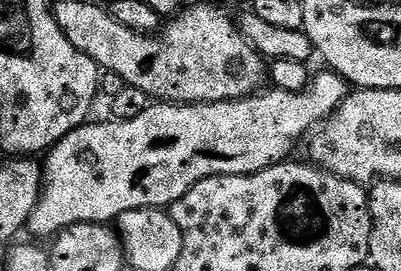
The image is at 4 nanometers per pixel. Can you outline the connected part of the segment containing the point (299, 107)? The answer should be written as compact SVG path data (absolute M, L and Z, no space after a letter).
M328 69L322 70L322 72L322 75L314 74L309 86L299 93L265 89L260 93L250 95L248 99L232 99L222 103L166 103L157 101L147 109L147 113L139 113L139 117L117 119L112 121L113 123L93 123L94 121L89 121L82 126L76 127L71 133L67 133L67 137L63 137L54 147L50 147L44 156L41 196L29 218L27 224L28 234L38 235L38 237L33 236L38 240L46 239L46 241L49 241L71 225L79 225L80 223L112 224L119 216L131 209L147 209L148 207L169 209L172 208L175 201L179 201L179 197L183 197L196 183L207 177L215 177L216 175L254 175L263 169L275 166L276 163L286 162L292 156L289 154L296 149L297 142L301 138L302 142L314 128L322 123L332 111L336 111L337 106L345 100L347 94L345 80Z

